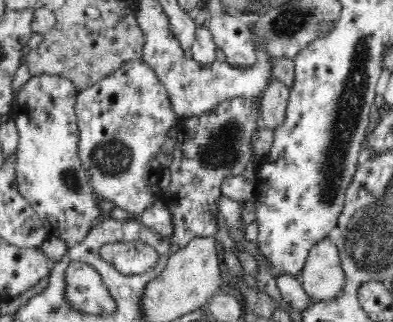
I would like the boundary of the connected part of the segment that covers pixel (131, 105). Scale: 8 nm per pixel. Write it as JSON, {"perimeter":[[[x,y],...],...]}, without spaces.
{"perimeter":[[[133,59],[100,82],[80,90],[75,111],[79,128],[78,157],[85,166],[90,185],[102,198],[134,213],[134,220],[140,220],[141,212],[160,198],[159,188],[146,186],[154,186],[154,180],[160,180],[158,153],[168,130],[180,120],[165,86],[148,64]]]}

